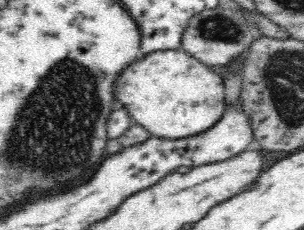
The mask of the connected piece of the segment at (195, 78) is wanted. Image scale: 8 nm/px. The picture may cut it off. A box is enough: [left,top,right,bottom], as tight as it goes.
[114,49,225,139]

